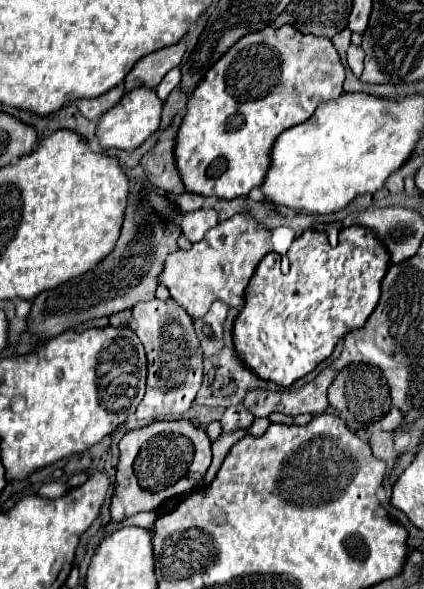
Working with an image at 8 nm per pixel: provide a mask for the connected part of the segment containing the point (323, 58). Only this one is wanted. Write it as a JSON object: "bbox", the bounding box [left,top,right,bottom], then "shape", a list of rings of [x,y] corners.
{"bbox":[175,24,345,200],"shape":[[[289,24],[281,28],[269,26],[261,32],[243,36],[221,56],[209,74],[205,74],[205,80],[201,80],[201,86],[197,86],[193,98],[187,102],[187,114],[175,142],[177,166],[187,192],[233,200],[247,196],[251,188],[261,186],[271,164],[271,148],[277,136],[283,130],[305,122],[321,102],[339,98],[343,80],[345,68],[327,36],[301,34]]]}

